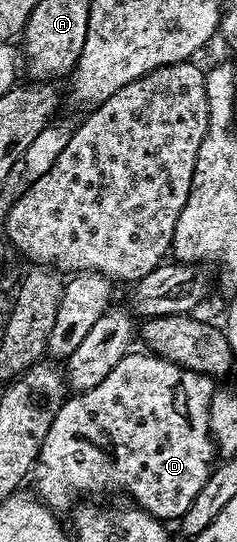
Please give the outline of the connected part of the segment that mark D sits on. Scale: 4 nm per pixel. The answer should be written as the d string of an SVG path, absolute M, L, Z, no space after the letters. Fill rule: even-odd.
M130 352L126 354L111 372L107 372L107 380L95 384L95 388L83 390L66 397L65 402L59 408L55 420L51 424L51 432L47 432L47 440L43 440L43 448L37 453L37 465L35 467L35 479L37 478L37 487L35 493L44 502L50 510L58 515L65 516L78 505L80 494L109 494L112 490L122 490L122 495L128 496L141 510L146 510L153 518L162 520L180 520L184 518L187 508L191 508L191 503L195 501L195 496L207 484L215 465L215 447L213 444L213 435L209 433L209 413L211 412L211 396L215 389L214 379L208 374L196 374L194 370L185 370L174 362L168 362L152 352L145 354L136 354Z

